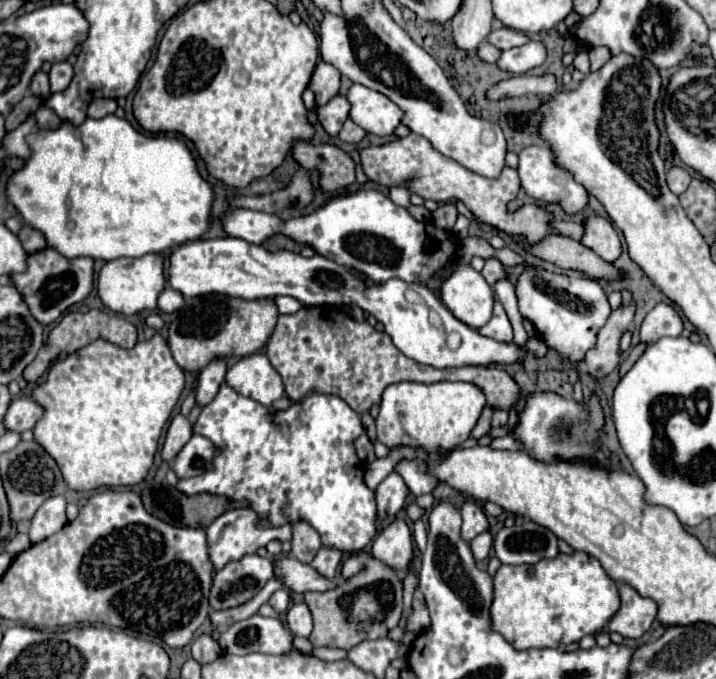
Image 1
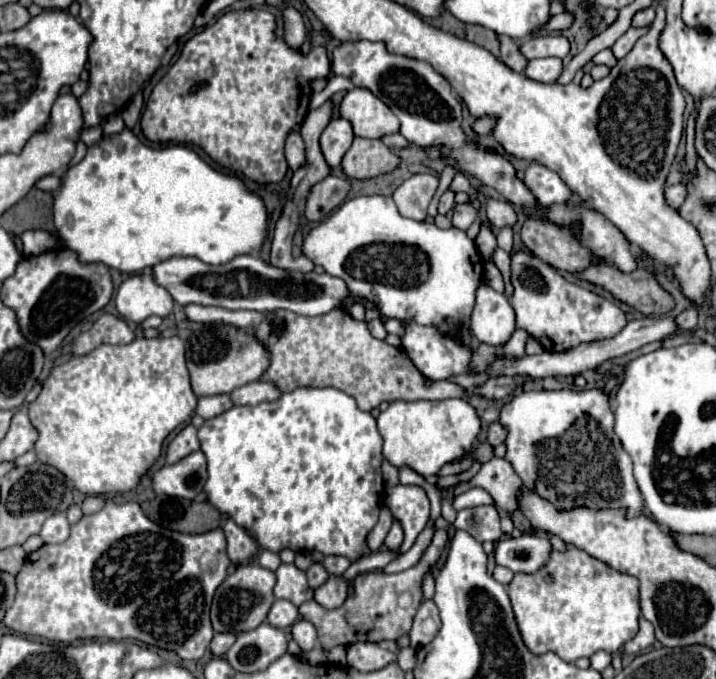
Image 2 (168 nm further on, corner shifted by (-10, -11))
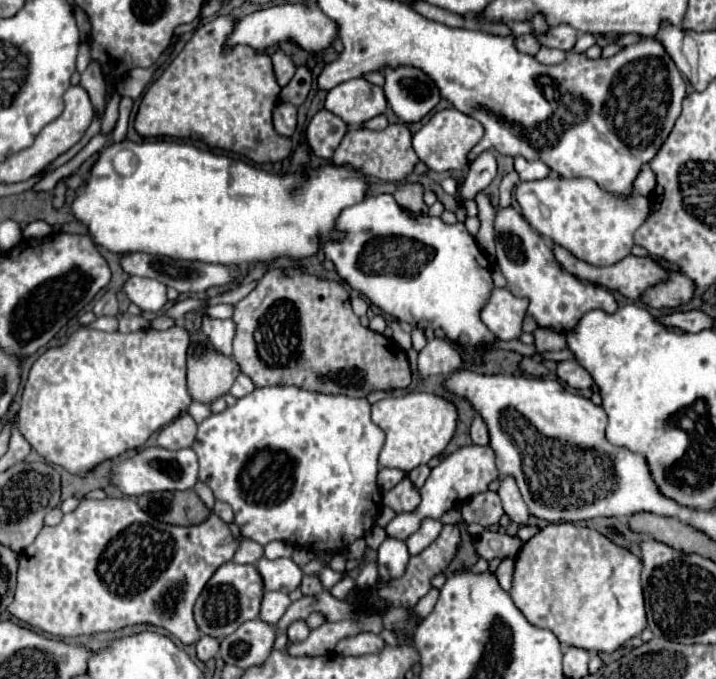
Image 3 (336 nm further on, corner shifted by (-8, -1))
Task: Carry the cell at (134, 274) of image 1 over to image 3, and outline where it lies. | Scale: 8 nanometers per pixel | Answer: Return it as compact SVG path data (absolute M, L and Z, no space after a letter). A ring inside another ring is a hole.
M129 277L125 281L125 293L141 311L157 313L167 303L167 287L157 279Z

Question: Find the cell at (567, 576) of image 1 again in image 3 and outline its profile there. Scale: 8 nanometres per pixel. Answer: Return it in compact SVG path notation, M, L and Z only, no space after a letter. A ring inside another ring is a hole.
M551 523L533 535L515 557L511 599L525 619L555 633L563 647L581 647L595 653L613 653L625 641L641 635L647 627L645 599L641 587L643 563L629 549L615 545L603 533L573 523Z

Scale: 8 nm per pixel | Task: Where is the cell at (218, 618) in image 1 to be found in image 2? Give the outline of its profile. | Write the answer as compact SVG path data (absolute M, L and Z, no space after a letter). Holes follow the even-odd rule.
M217 633L215 637L213 637L213 641L211 641L211 651L213 651L213 655L225 655L227 653L227 649L235 643L235 639L237 639L237 635L235 633Z

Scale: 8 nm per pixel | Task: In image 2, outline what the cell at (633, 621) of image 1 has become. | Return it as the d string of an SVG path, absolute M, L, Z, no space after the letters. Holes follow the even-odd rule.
M641 617L639 619L639 633L623 645L623 651L637 655L637 653L645 651L647 647L651 647L653 643L655 643L655 629L645 617Z

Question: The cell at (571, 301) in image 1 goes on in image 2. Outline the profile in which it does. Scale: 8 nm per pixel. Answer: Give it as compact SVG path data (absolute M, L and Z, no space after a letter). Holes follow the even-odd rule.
M527 251L511 257L511 271L515 289L511 305L517 315L517 329L535 337L545 351L567 351L581 343L609 339L627 325L625 313L615 303L587 291L585 287L569 283L551 265Z

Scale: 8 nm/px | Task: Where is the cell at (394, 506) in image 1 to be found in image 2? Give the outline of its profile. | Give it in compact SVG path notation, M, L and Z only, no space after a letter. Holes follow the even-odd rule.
M393 521L391 529L389 529L389 535L387 535L387 539L385 539L385 545L387 545L389 549L399 549L401 543L403 543L403 529L401 529L399 521Z

